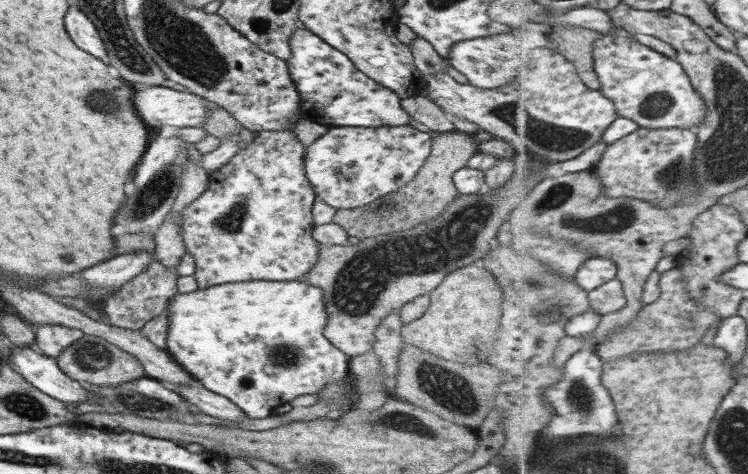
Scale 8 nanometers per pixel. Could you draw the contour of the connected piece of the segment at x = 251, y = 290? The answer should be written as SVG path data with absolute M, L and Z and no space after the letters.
M296 280L288 282L232 282L232 284L222 284L222 286L210 286L210 288L196 289L185 294L176 293L170 298L167 304L167 344L166 351L182 367L184 367L200 384L231 400L248 418L266 418L271 411L286 408L287 404L296 396L301 394L318 394L326 385L344 378L348 374L348 364L350 358L339 348L336 348L322 334L327 325L327 314L325 303L323 302L323 290L317 286L312 286L306 280Z

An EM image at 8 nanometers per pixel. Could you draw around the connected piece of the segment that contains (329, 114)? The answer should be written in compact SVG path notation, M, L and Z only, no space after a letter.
M298 28L289 45L291 57L287 60L288 72L302 100L300 108L310 122L326 127L409 125L410 116L401 107L402 98L368 78L346 55L316 34L307 28Z

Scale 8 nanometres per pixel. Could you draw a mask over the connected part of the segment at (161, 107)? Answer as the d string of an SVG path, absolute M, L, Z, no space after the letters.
M143 86L142 90L135 90L133 94L133 106L137 115L148 126L159 128L162 126L201 127L207 119L207 114L212 107L220 107L205 98L185 92L177 92L164 86Z

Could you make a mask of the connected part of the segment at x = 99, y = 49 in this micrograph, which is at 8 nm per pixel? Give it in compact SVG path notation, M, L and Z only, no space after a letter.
M78 8L70 10L66 16L66 30L70 32L72 42L86 50L88 54L96 56L96 58L104 58L107 55L104 41L101 39L96 26L90 21L84 12L80 12Z

